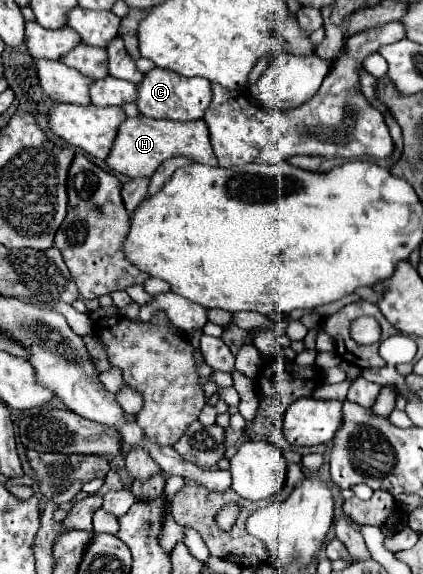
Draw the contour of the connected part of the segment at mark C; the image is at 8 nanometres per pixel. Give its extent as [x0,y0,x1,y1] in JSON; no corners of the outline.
[137,68,211,120]

